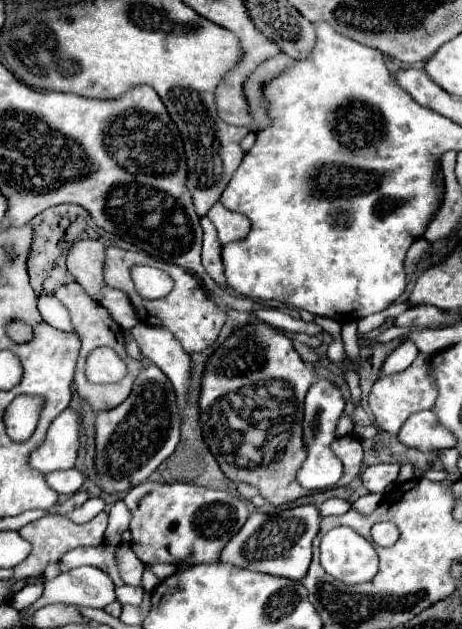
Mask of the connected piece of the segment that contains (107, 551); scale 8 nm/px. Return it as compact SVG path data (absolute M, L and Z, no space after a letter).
M102 543L100 547L72 549L62 557L60 571L68 571L68 569L74 569L74 567L82 567L82 565L98 567L104 573L108 573L116 585L124 585L124 581L120 579L118 567L116 567L116 545Z

